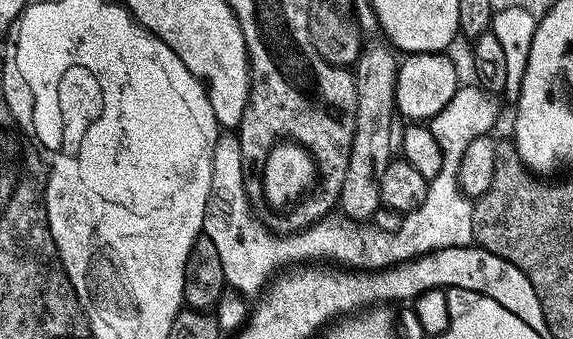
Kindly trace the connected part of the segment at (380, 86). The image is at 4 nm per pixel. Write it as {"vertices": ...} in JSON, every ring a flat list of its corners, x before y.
{"vertices":[[387,39,368,40,363,45,363,52,360,60,354,67,354,75,356,77,356,89,358,90,358,118,356,119,356,130,354,138,354,146,351,148,351,162,347,168,346,182,343,183,341,192,340,207,342,206,343,215,349,220,358,224,364,224,372,219,383,207,381,202,381,186,383,175,392,164,394,153,392,153,392,128,394,126,394,118,396,119,396,83,398,82,398,74,400,73,401,61,396,60,398,57,397,49,393,48]]}

